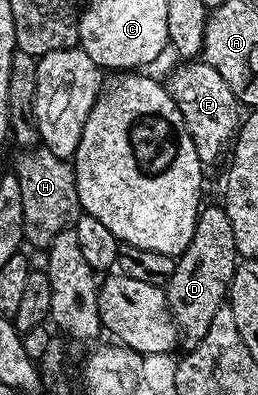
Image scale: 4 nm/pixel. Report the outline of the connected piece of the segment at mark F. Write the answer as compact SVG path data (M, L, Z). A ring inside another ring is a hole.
M184 60L168 75L166 85L168 95L178 104L178 112L182 112L182 120L186 120L190 140L194 140L201 163L216 162L223 154L225 157L242 121L242 107L234 92L230 92L230 84L226 84L210 64L202 60Z

